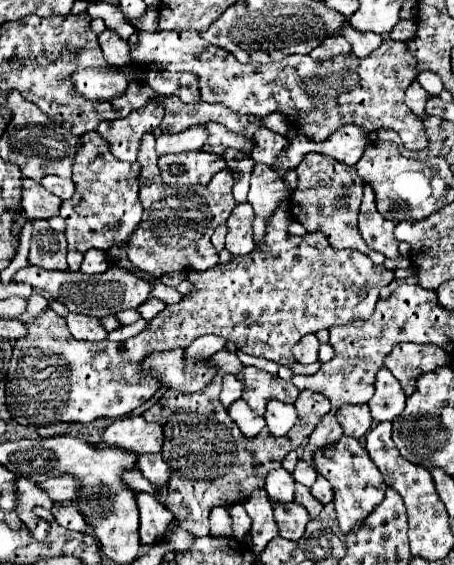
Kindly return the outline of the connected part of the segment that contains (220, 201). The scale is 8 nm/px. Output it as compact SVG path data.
M146 133L138 151L140 171L140 201L144 205L144 215L140 225L128 237L126 255L130 263L142 271L162 277L172 271L190 271L190 269L208 269L218 263L218 253L210 243L210 237L218 225L224 225L236 207L232 197L232 173L228 169L220 171L208 185L190 185L190 187L168 187L160 179L158 171L158 153L154 151L154 133Z

